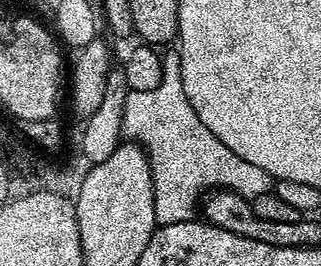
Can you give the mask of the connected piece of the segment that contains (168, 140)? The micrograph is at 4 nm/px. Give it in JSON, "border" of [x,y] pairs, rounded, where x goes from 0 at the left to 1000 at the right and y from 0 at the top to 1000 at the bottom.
{"border":[[[424,338],[399,350],[383,421],[383,519],[436,549],[458,575],[477,662],[477,722],[483,726],[486,838],[523,850],[592,835],[611,816],[614,778],[648,722],[717,714],[766,752],[810,744],[816,729],[841,729],[850,714],[850,673],[826,632],[801,632],[801,617],[776,617],[776,602],[741,594],[713,553],[614,436],[601,391],[567,346],[548,353],[442,353]]]}

